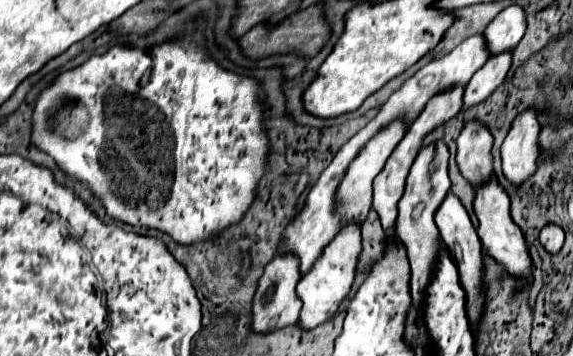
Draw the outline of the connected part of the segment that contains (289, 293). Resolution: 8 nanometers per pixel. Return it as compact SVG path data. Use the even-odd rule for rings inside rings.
M278 254L272 262L266 264L262 278L258 280L258 290L252 302L252 328L256 332L272 332L274 328L284 328L286 324L294 324L300 316L302 300L296 294L296 284L302 278L300 260L294 254Z

